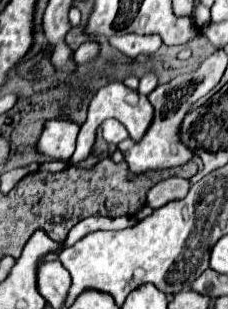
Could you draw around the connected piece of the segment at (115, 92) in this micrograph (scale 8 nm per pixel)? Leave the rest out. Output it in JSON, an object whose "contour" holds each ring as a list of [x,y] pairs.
{"contour":[[[115,80],[100,88],[94,98],[90,100],[90,106],[88,106],[88,118],[86,122],[82,124],[80,128],[80,134],[78,134],[78,144],[76,144],[76,152],[72,154],[72,158],[66,162],[66,166],[72,166],[76,162],[82,162],[86,160],[90,154],[92,154],[92,148],[94,148],[94,140],[96,140],[96,130],[98,126],[106,120],[106,118],[116,118],[120,120],[128,132],[130,132],[130,138],[132,140],[142,140],[144,138],[144,132],[150,128],[152,124],[152,116],[154,116],[154,108],[150,102],[146,102],[144,98],[140,98],[140,94],[132,88],[124,86],[122,81]]]}

